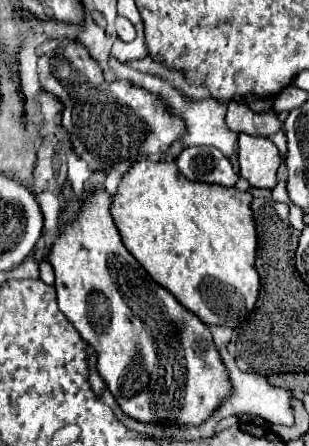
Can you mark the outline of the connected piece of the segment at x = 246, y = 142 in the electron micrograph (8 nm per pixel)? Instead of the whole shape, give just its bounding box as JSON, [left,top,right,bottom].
[239,134,281,188]

